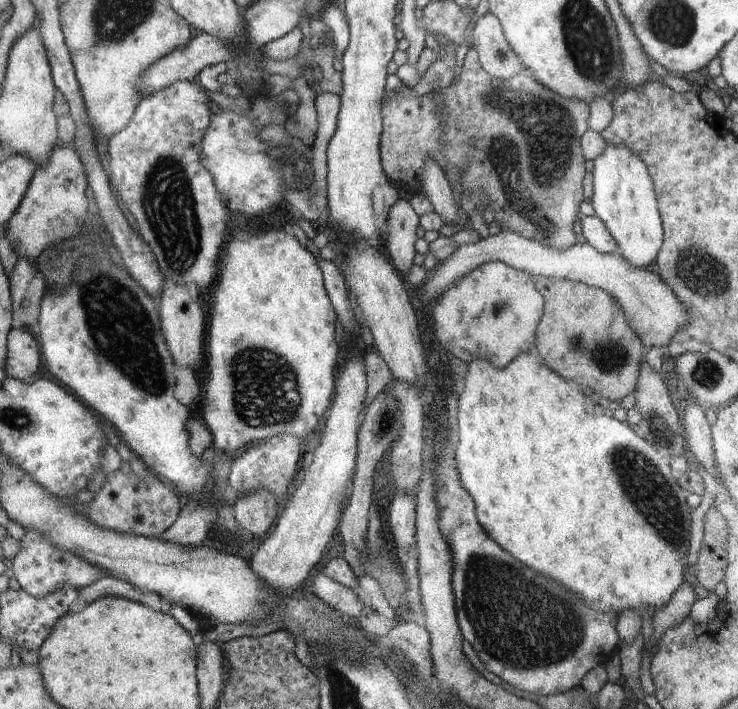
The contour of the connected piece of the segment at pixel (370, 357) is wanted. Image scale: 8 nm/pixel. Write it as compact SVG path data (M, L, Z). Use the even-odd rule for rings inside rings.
M369 349L364 355L364 366L366 366L366 398L364 409L380 394L386 390L387 385L393 378L388 365L377 351Z

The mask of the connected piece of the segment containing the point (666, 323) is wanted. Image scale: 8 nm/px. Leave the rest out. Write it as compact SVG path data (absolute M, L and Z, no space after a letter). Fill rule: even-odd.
M500 231L499 234L490 235L486 239L480 238L476 243L456 247L444 262L437 264L424 281L426 303L431 303L428 306L432 307L432 304L444 291L449 290L456 280L466 276L481 264L491 261L503 262L537 277L570 279L605 290L616 298L630 328L640 337L642 344L649 348L668 348L676 332L680 332L680 328L688 324L688 308L677 300L672 289L668 288L659 275L650 268L636 268L628 264L619 253L602 254L587 242L576 243L566 250L556 250L536 240L528 240L517 232Z

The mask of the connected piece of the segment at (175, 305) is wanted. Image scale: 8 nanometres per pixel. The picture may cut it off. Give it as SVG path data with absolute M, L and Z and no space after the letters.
M164 281L164 288L158 300L159 317L164 340L168 345L168 352L174 358L178 368L190 368L194 371L204 356L202 351L202 336L204 336L204 314L191 287Z

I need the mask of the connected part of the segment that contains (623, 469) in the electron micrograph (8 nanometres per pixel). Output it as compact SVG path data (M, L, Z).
M535 352L520 354L506 368L492 366L486 358L476 358L468 364L465 388L458 399L458 438L459 443L455 450L454 460L457 463L460 484L472 496L475 504L475 513L480 524L506 552L509 552L522 564L560 580L568 590L576 592L584 602L590 602L592 608L622 614L624 610L634 608L642 617L645 609L653 607L663 609L672 595L685 581L682 558L687 556L690 546L691 511L686 503L688 493L672 476L672 470L667 459L658 454L658 451L635 432L628 421L620 422L613 416L604 415L600 405L586 388L578 386L576 382L568 382L552 372Z

